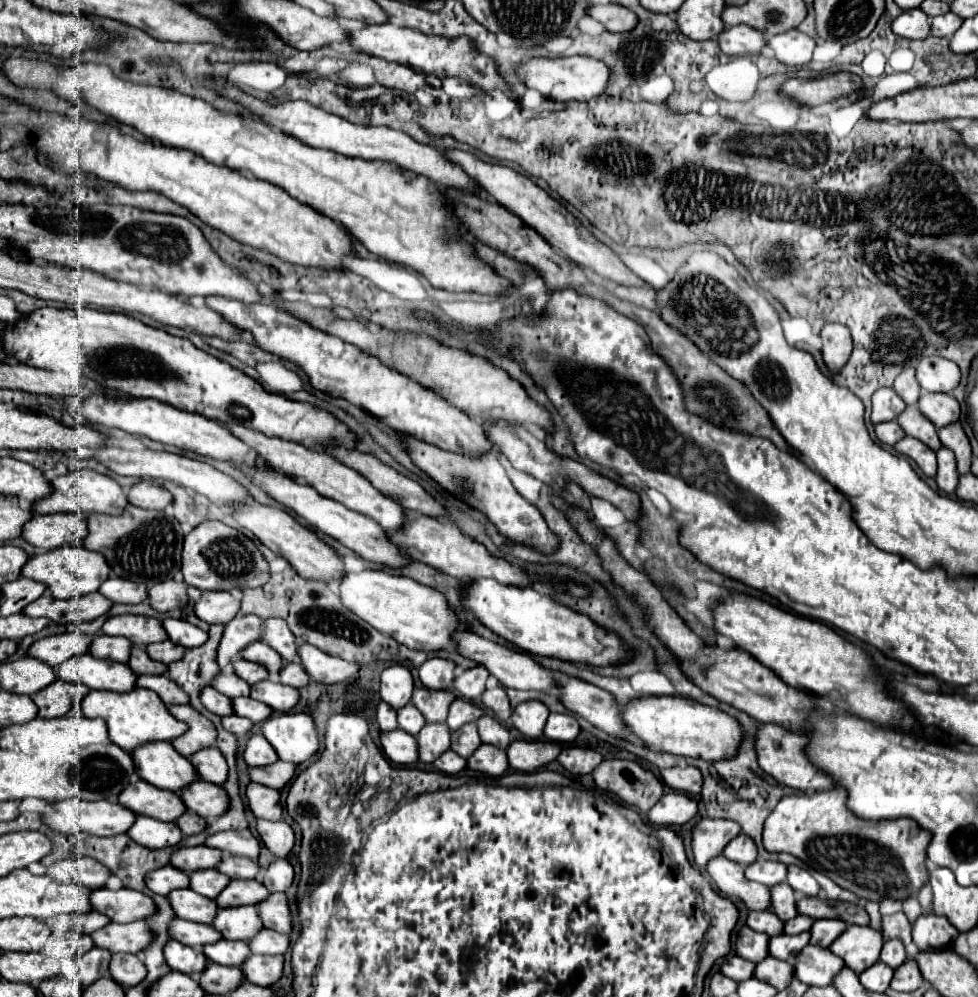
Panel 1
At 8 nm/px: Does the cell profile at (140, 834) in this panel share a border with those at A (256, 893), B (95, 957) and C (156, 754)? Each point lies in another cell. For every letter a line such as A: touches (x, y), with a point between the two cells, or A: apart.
A: apart
B: apart
C: apart

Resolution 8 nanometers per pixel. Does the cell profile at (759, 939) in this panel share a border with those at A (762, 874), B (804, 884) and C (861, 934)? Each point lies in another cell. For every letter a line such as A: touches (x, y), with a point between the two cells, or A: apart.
A: apart
B: apart
C: apart

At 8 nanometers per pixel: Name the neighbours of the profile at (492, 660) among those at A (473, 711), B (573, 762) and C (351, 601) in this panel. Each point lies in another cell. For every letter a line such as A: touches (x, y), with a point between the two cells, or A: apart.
A: apart
B: apart
C: touches (453, 640)

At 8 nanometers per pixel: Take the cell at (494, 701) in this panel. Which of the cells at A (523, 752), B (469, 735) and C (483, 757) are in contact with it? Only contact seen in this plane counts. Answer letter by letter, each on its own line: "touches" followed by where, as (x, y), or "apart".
A: apart
B: apart
C: apart

